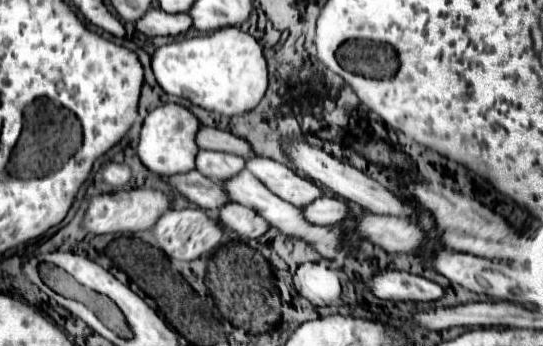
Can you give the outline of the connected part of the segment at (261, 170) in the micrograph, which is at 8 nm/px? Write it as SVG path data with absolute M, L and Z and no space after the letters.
M251 156L251 158L247 158L245 168L257 180L261 180L275 196L279 196L285 202L291 202L295 206L305 206L311 200L321 196L321 190L311 180L299 176L289 166L275 162L271 158Z

